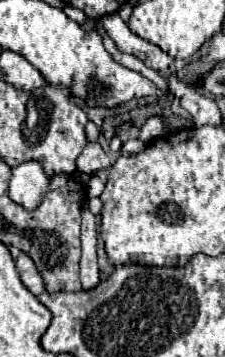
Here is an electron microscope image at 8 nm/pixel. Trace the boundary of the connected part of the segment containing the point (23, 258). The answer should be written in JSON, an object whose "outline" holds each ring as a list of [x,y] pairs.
{"outline":[[[19,253],[17,257],[17,273],[23,281],[23,285],[33,293],[33,295],[41,295],[45,291],[45,285],[43,285],[43,279],[37,271],[37,267],[33,265],[31,257],[27,253]]]}

